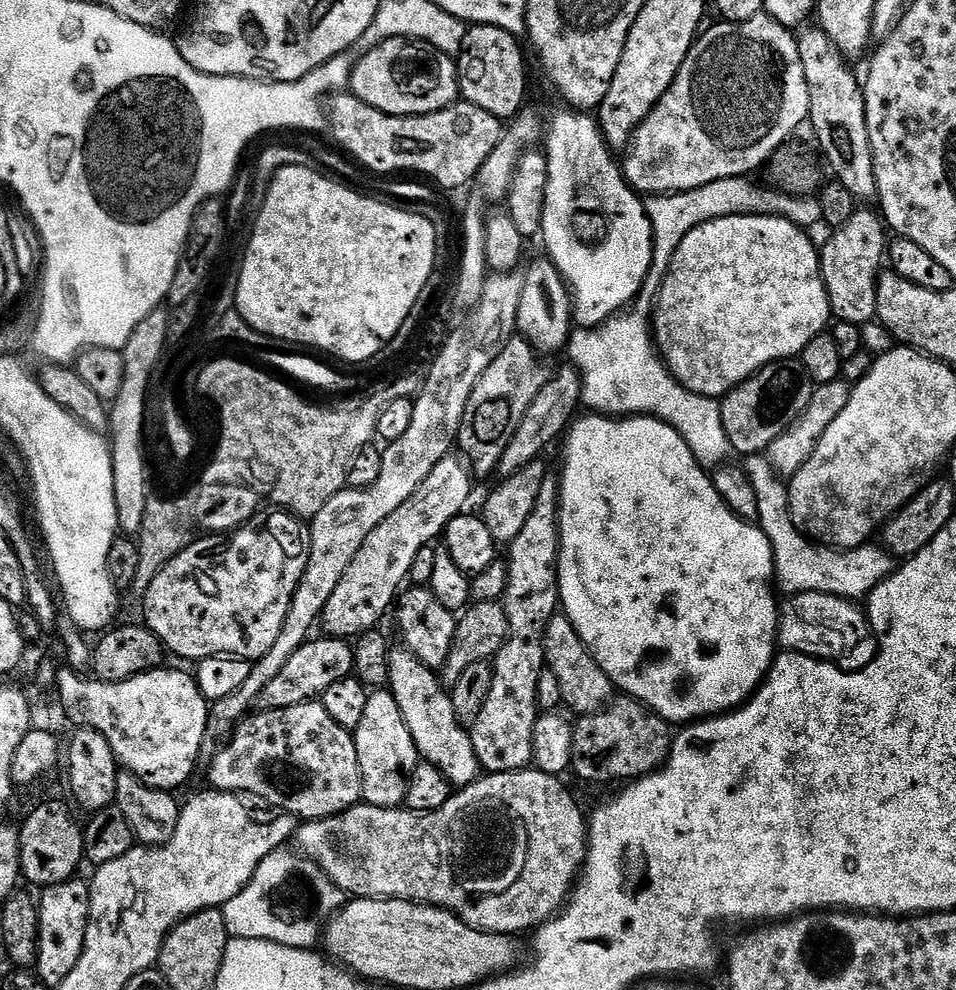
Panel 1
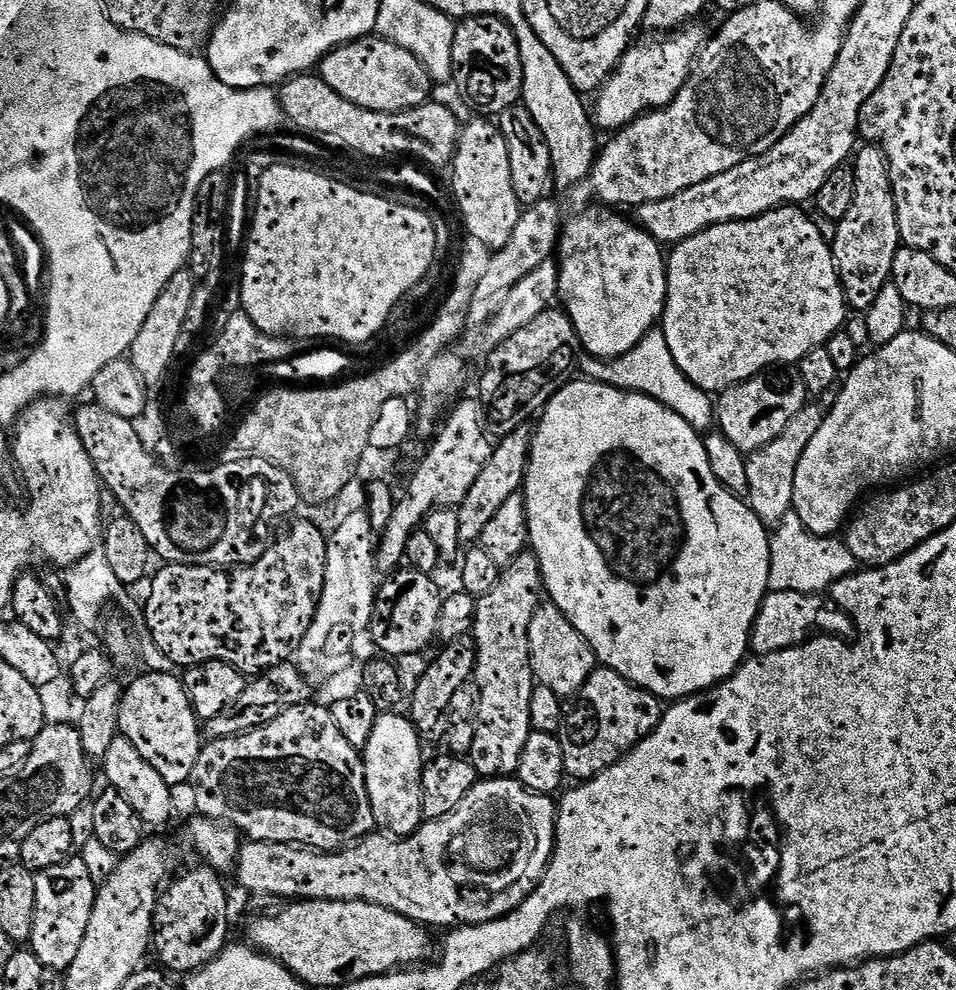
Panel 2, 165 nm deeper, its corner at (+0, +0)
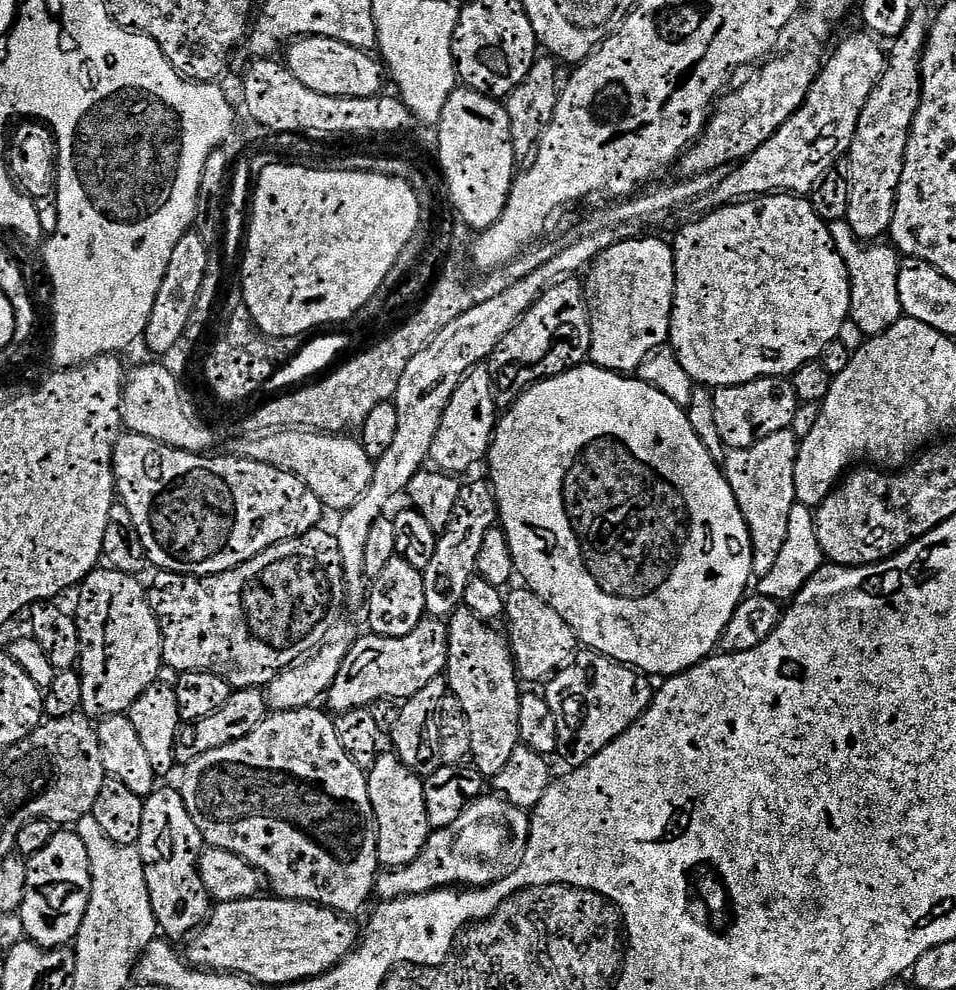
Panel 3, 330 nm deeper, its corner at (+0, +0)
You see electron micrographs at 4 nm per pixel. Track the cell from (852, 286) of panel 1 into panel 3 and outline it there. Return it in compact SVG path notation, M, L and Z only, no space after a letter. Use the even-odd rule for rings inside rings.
M917 7L913 11L912 17L906 22L906 30L902 30L902 34L891 41L892 52L890 48L884 73L876 83L876 89L872 91L862 110L856 133L852 139L851 149L846 157L847 163L852 163L852 172L850 171L852 193L850 194L850 210L847 221L856 236L865 242L876 242L887 237L892 227L892 219L896 209L896 191L902 182L906 146L912 133L912 123L916 117L916 111L920 105L922 91L920 66L924 59L924 47L928 44L928 29L931 28L932 21L933 17L930 12L928 16L926 9Z

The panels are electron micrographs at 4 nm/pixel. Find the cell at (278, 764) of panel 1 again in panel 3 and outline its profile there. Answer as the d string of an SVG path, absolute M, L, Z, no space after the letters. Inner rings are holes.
M313 706L310 708L291 708L288 712L276 712L275 714L269 715L264 719L257 728L250 733L249 736L242 737L241 740L235 740L232 744L227 744L221 748L215 748L210 750L206 754L196 757L195 760L191 761L190 768L192 768L192 797L187 797L186 803L190 814L194 818L194 826L198 826L198 830L202 834L205 845L210 848L221 848L227 852L233 852L235 856L240 856L250 866L254 866L257 872L263 874L265 877L273 876L274 879L280 880L280 885L277 886L275 895L281 900L305 900L311 904L321 904L323 908L333 908L334 911L341 914L353 914L364 903L367 902L371 896L374 896L376 892L376 881L382 872L382 865L380 863L380 855L378 854L378 834L376 833L376 815L374 814L374 806L370 802L370 790L368 789L368 778L365 769L357 766L354 761L350 758L350 754L346 754L346 750L342 746L342 742L338 742L338 734L336 733L336 722L335 719L327 711L319 712L319 707Z

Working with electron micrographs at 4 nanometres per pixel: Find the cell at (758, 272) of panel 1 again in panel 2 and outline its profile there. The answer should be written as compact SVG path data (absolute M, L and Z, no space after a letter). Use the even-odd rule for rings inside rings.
M781 206L773 208L771 212L764 213L763 216L756 217L755 220L735 220L729 224L716 224L714 227L706 229L705 232L699 232L686 238L671 249L672 256L670 252L666 260L668 297L664 303L662 331L670 346L670 354L674 354L674 362L678 362L682 374L686 374L686 378L690 378L690 382L697 384L704 392L719 394L725 388L732 388L773 366L799 365L802 357L810 354L810 350L825 347L829 338L845 327L844 287L840 285L840 275L836 272L836 263L832 257L832 245L826 236L824 240L819 226L806 213L800 211L804 210L796 206Z

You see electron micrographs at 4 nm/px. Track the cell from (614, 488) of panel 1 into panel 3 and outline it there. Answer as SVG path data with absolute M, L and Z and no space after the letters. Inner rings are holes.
M585 362L579 368L570 368L567 372L540 380L523 392L505 412L508 413L499 417L486 465L492 471L490 483L496 493L498 520L511 544L517 573L521 577L524 575L523 583L528 591L538 594L538 598L554 606L554 610L566 618L585 649L627 664L649 678L679 676L704 663L717 651L728 623L746 599L748 583L754 580L754 551L752 532L728 477L717 457L710 455L708 447L698 438L687 411L644 380Z

